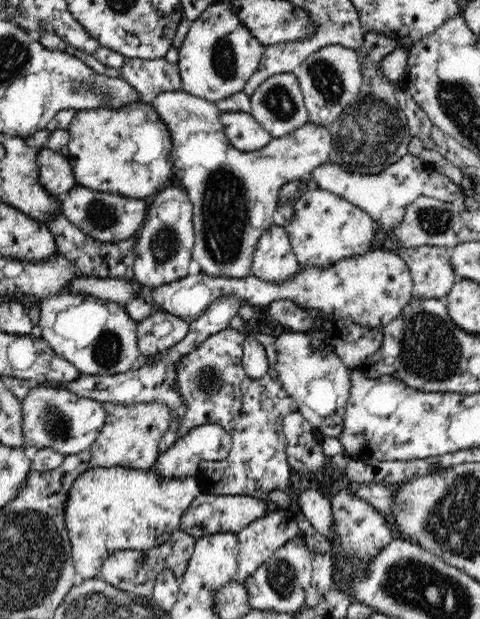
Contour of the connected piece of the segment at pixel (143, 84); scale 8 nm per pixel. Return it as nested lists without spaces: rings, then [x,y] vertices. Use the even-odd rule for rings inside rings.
[[[164,58],[152,60],[126,59],[119,68],[118,77],[128,82],[128,84],[130,84],[130,86],[142,97],[142,100],[149,104],[163,92],[182,91],[178,64],[169,63]]]

